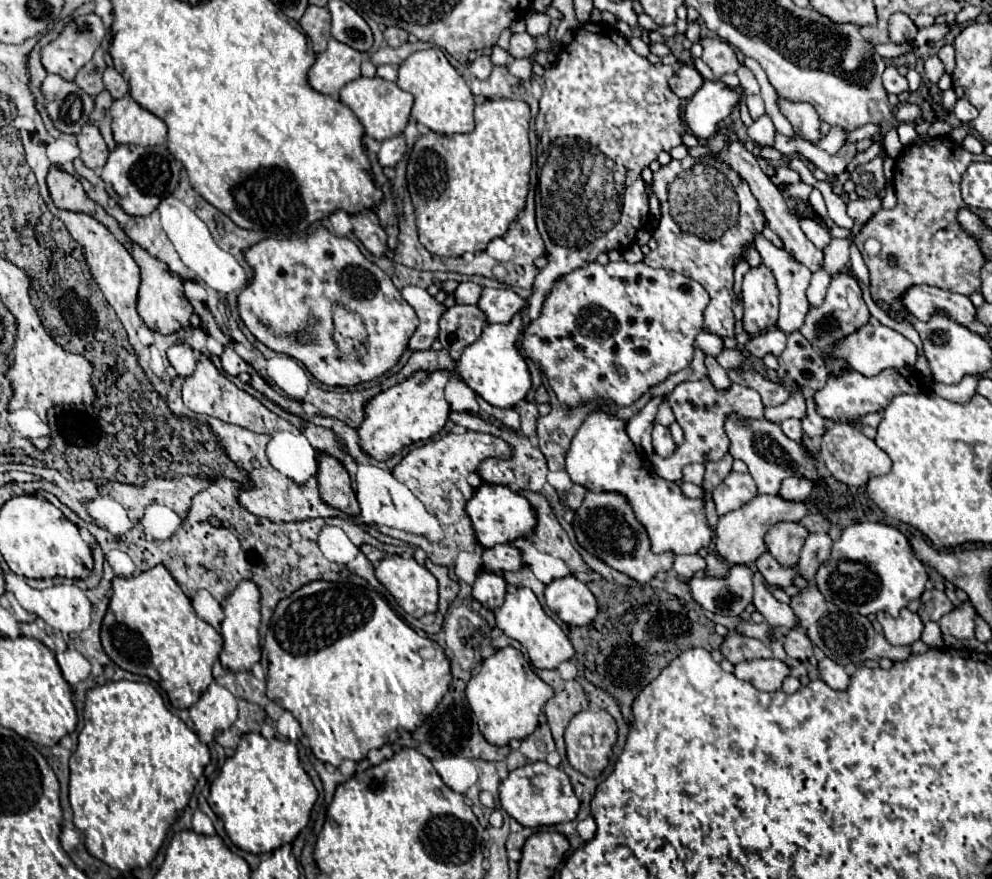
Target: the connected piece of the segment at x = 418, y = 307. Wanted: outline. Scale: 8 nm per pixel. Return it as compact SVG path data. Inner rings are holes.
M405 286L401 290L401 294L419 318L419 328L411 336L409 348L411 350L429 350L433 340L437 338L437 332L439 332L437 322L439 322L441 314L445 312L445 306L439 304L427 290L417 288L417 286Z

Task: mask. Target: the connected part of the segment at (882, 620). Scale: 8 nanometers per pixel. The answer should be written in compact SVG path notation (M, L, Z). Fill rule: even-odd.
M903 608L897 618L889 616L887 612L877 612L877 620L883 626L883 634L889 644L893 646L909 646L919 640L923 632L923 622L919 614Z

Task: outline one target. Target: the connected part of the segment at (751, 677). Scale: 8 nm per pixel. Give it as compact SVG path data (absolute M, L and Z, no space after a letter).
M757 658L735 664L733 674L739 680L751 682L763 692L775 692L781 688L783 678L789 674L789 666L777 658Z

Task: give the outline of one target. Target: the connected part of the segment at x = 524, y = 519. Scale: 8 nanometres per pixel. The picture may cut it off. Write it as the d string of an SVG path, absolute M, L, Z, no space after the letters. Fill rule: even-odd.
M481 484L467 504L467 514L473 522L479 544L485 548L491 548L493 544L509 544L515 538L523 538L533 530L533 524L537 522L529 502L501 484Z

